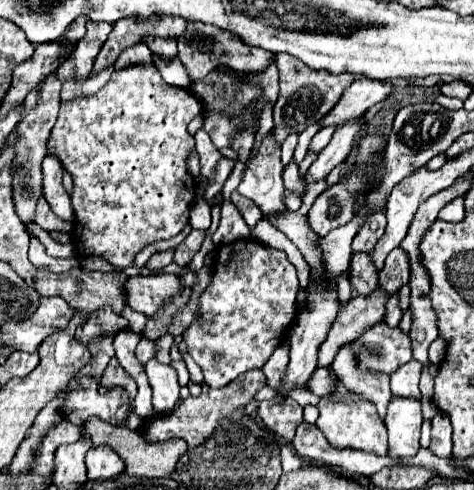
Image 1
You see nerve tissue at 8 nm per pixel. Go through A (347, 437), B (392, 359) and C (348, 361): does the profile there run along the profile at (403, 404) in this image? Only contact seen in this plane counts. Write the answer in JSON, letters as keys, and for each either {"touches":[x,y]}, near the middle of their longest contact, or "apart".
{"A":{"touches":[386,434]},"B":"apart","C":{"touches":[386,407]}}

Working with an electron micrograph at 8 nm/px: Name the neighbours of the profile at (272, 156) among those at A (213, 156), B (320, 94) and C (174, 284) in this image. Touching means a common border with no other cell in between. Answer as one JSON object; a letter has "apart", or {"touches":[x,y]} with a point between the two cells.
{"A":"apart","B":{"touches":[273,139]},"C":"apart"}

